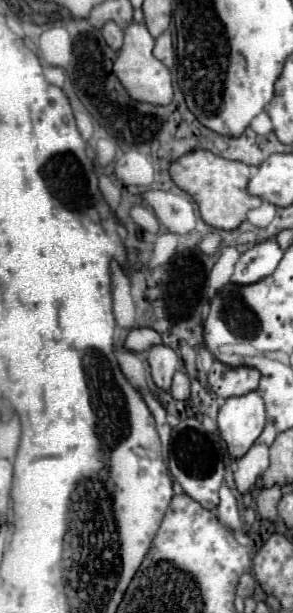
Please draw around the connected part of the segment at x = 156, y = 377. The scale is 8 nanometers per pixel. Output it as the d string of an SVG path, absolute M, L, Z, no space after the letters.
M153 346L147 352L147 360L151 366L151 376L157 388L169 390L173 374L179 370L179 356L175 350L167 346Z

